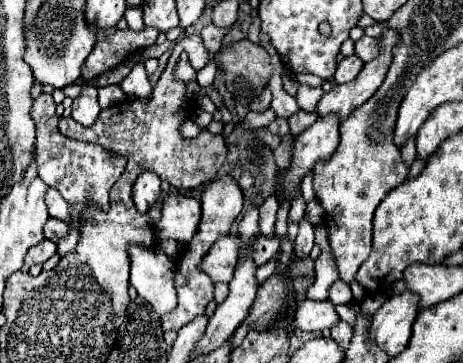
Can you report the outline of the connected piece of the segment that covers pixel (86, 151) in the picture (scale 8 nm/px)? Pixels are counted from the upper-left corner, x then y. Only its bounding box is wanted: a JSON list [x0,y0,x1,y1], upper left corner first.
[32,94,126,218]

